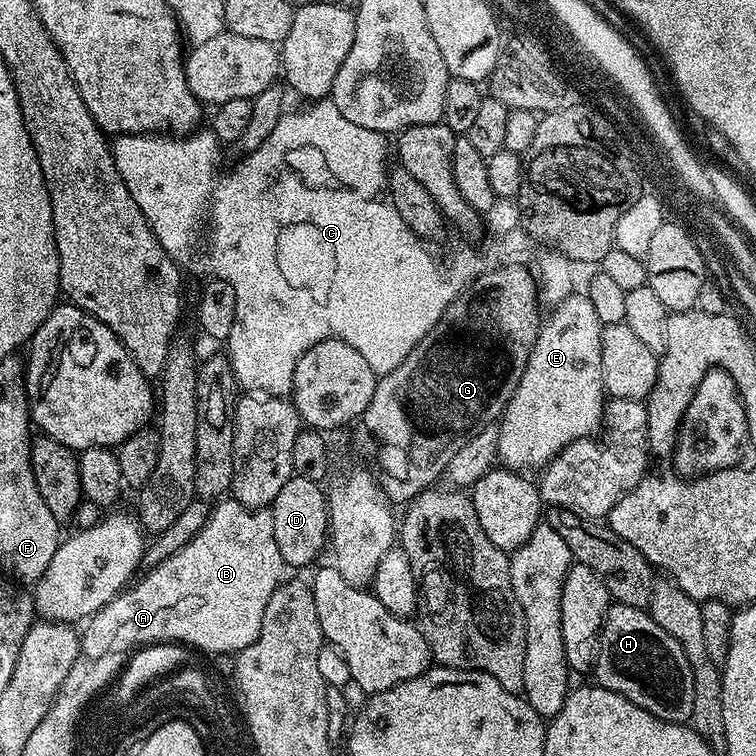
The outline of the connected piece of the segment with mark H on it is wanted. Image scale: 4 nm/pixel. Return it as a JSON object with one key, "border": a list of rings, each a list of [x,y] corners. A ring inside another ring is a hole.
{"border":[[[609,603],[608,613],[604,615],[604,631],[600,633],[600,651],[596,653],[595,676],[595,683],[599,687],[628,697],[634,706],[644,708],[657,720],[682,725],[691,721],[694,710],[694,674],[686,658],[686,650],[682,650],[680,643],[666,634],[666,630],[662,630],[662,626],[658,626],[658,622],[654,622],[652,615],[643,608]]]}

